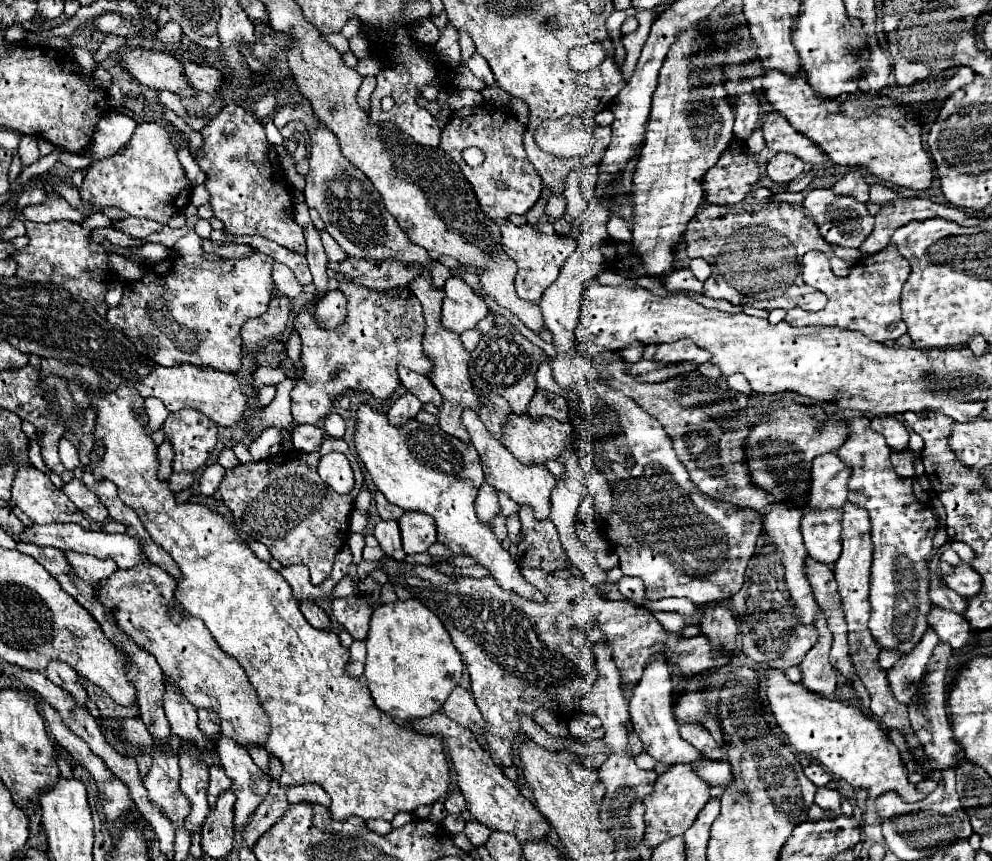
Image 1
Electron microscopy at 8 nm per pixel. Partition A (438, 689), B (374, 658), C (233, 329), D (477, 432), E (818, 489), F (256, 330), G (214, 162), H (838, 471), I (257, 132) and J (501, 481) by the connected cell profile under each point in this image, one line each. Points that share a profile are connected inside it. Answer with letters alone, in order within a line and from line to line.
A B
C
D J
E H
F
G I

